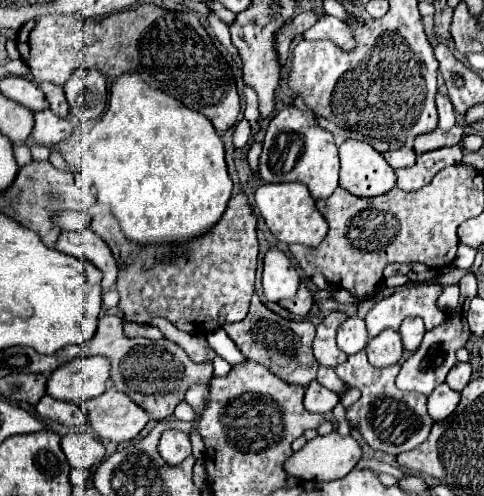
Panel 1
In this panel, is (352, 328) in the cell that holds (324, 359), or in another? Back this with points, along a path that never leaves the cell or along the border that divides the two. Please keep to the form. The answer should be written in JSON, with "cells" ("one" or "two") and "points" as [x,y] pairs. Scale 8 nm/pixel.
{"cells":"two","points":[[348,355],[345,352],[342,352],[340,348],[338,348],[337,333],[338,328],[349,318]]}

